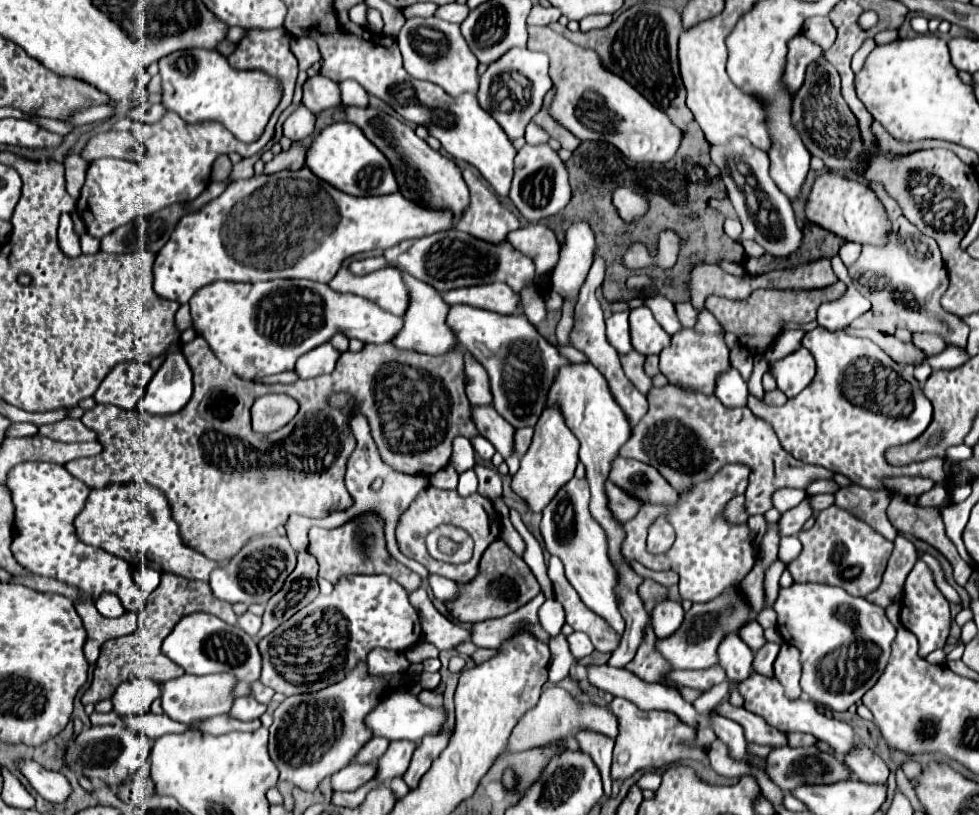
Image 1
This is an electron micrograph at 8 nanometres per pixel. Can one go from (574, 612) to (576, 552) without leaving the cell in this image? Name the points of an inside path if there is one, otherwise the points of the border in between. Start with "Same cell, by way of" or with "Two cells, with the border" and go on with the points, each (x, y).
Two cells, with the border (548, 556), (555, 555), (561, 559), (567, 580), (577, 591), (585, 606), (595, 612), (597, 616), (603, 618), (617, 634), (622, 635)

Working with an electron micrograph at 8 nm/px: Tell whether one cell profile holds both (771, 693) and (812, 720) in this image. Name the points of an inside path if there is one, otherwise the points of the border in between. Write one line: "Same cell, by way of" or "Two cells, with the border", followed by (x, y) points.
Same cell, by way of (771, 707)

